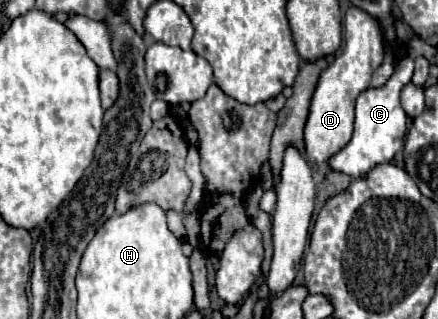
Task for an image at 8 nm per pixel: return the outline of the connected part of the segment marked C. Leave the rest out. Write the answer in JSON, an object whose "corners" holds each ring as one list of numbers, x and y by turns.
{"corners":[[404,57,396,63,392,77,382,87,370,87,356,99,356,123,350,143,330,159,330,167,350,177,364,177,378,163,388,163,404,147,406,139,406,113,400,105,400,91,410,83,414,73,414,59]]}

